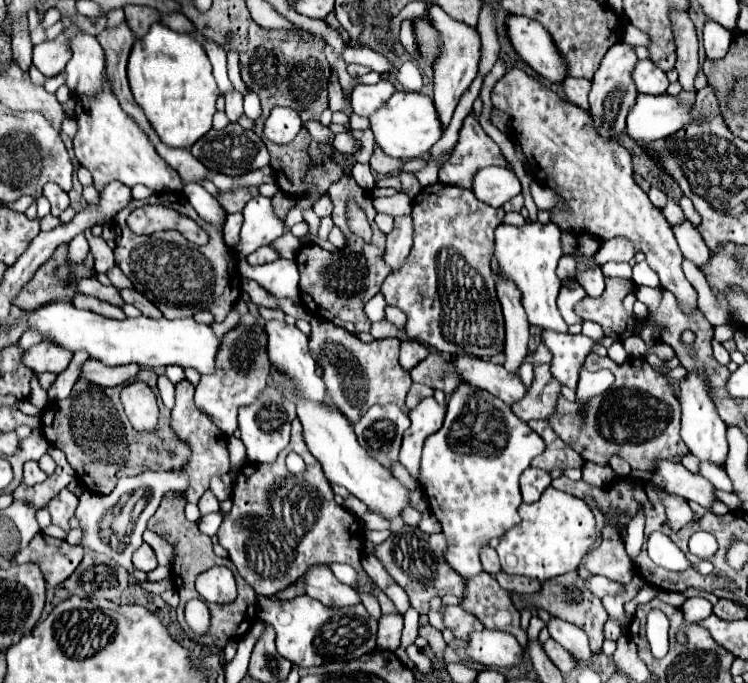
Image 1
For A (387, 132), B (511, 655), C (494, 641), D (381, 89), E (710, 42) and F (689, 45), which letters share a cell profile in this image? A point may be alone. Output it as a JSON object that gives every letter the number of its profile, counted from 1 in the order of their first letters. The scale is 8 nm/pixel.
{"A":1,"B":2,"C":2,"D":3,"E":4,"F":5}

